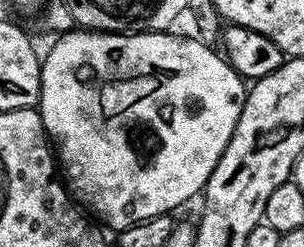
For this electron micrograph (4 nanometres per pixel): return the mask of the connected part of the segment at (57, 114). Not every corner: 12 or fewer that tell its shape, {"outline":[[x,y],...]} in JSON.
{"outline":[[174,32],[61,34],[36,108],[114,231],[205,190],[246,102]]}

